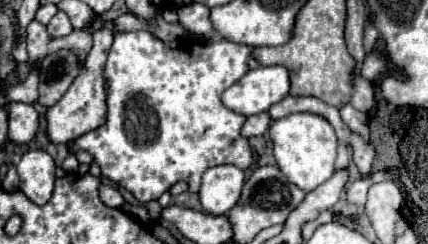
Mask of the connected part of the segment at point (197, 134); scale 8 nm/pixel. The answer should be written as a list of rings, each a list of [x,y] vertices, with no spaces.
[[[147,30],[115,34],[115,42],[109,50],[109,58],[103,70],[107,90],[107,118],[97,130],[91,130],[73,140],[69,152],[75,154],[77,150],[87,150],[101,166],[103,176],[129,190],[141,204],[157,200],[163,192],[181,180],[189,184],[191,192],[197,192],[203,172],[211,166],[233,164],[241,170],[249,168],[253,164],[249,140],[239,134],[245,116],[221,104],[221,94],[225,88],[247,74],[249,54],[249,46],[229,40],[201,44],[189,38],[181,38],[167,44]]]

